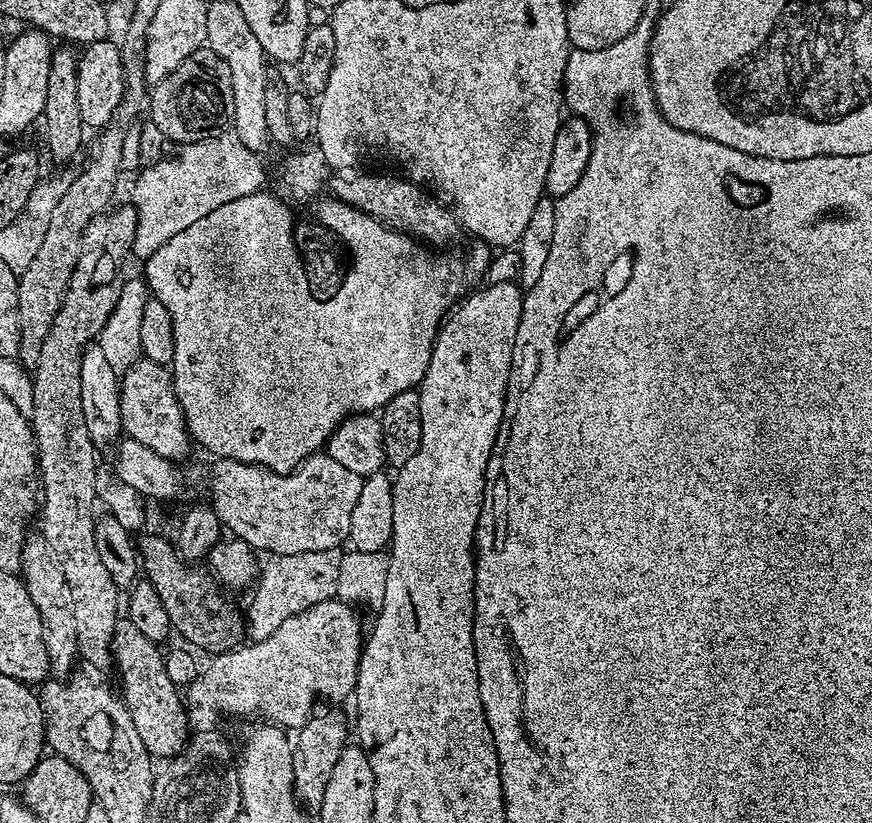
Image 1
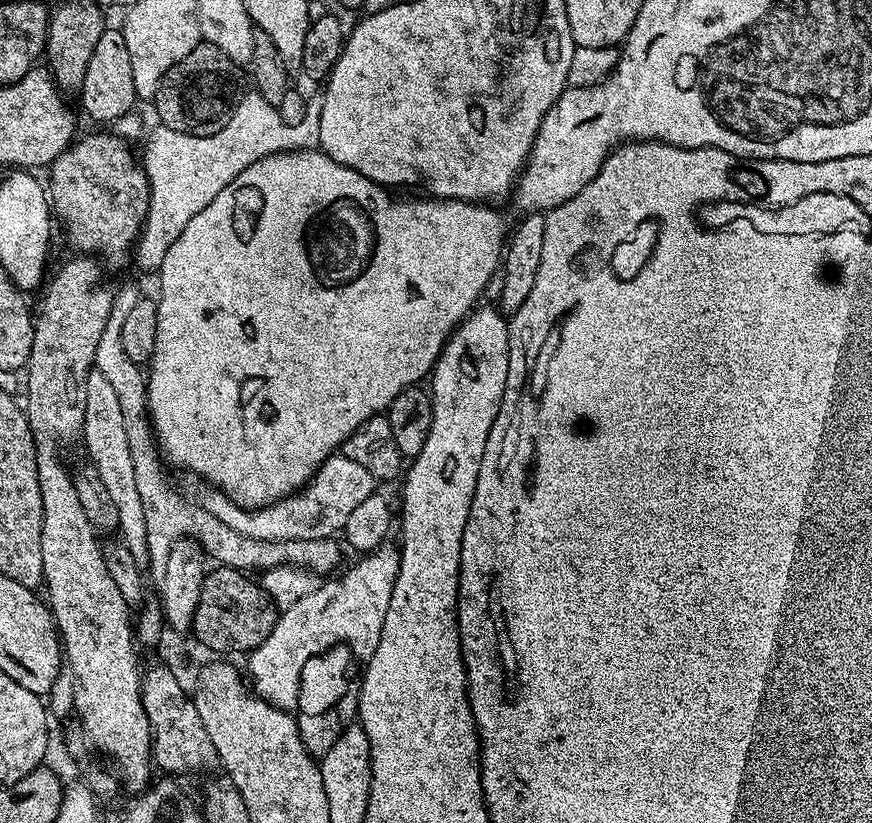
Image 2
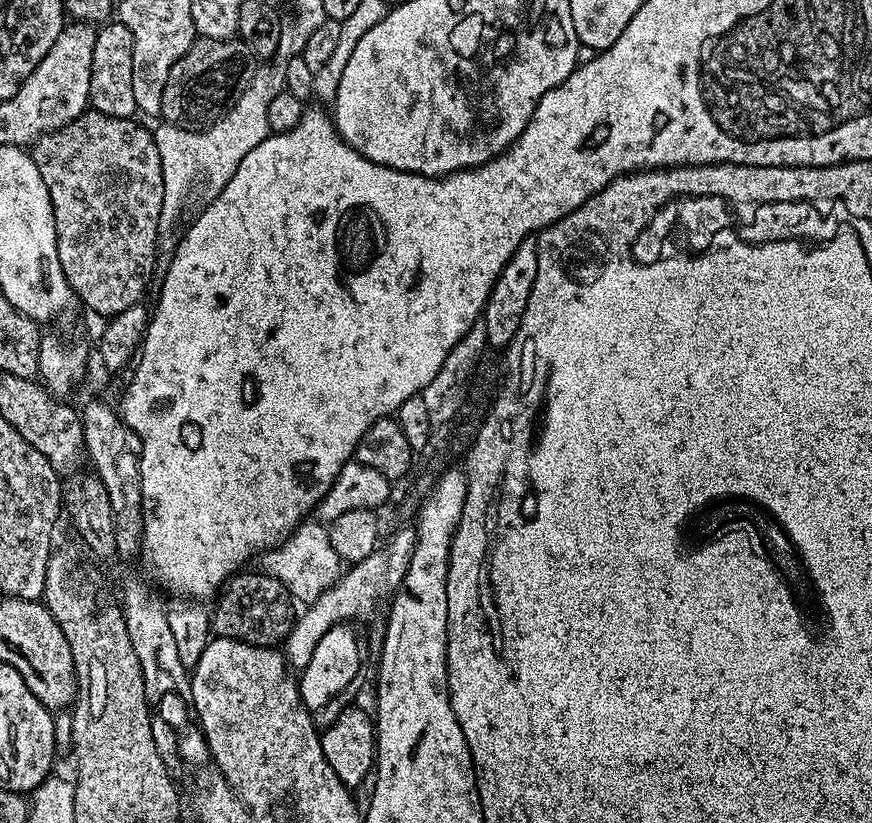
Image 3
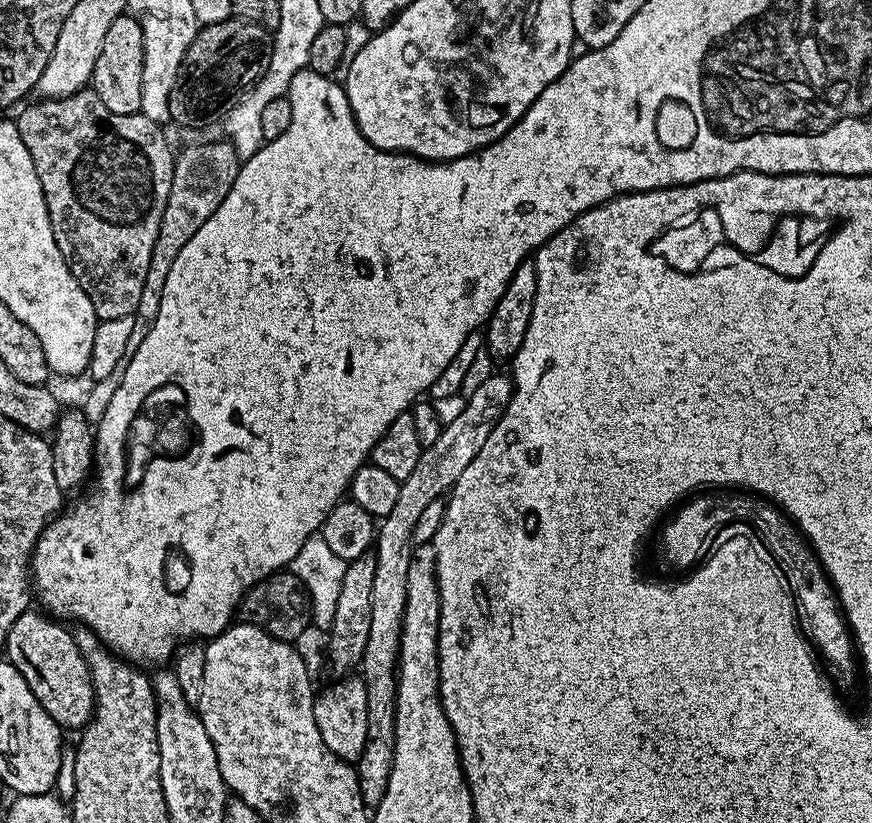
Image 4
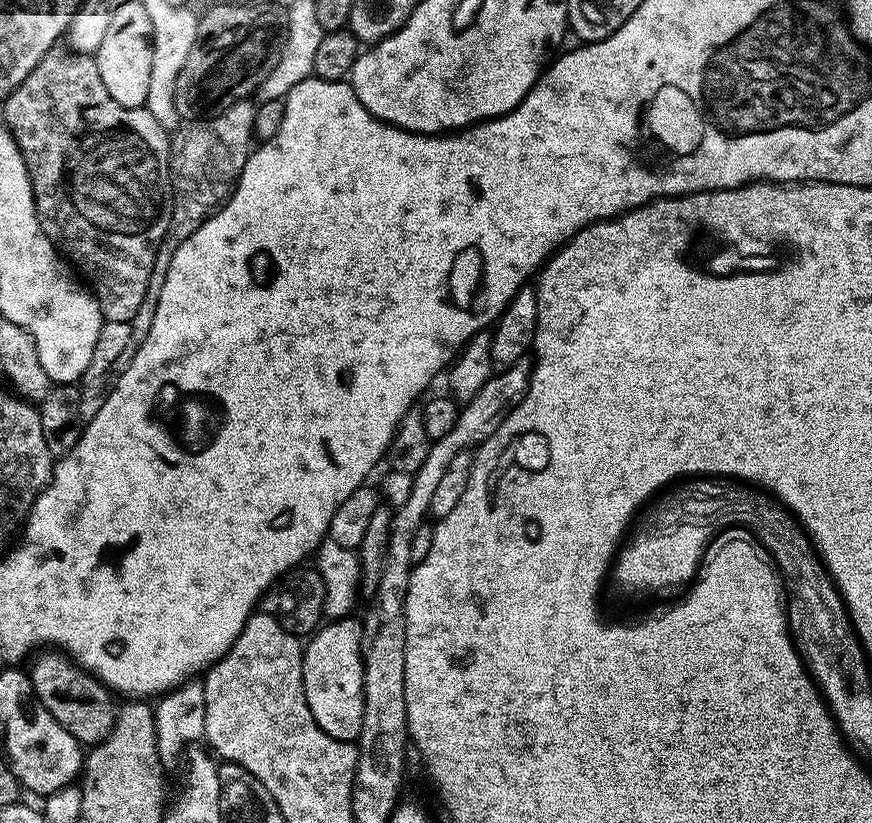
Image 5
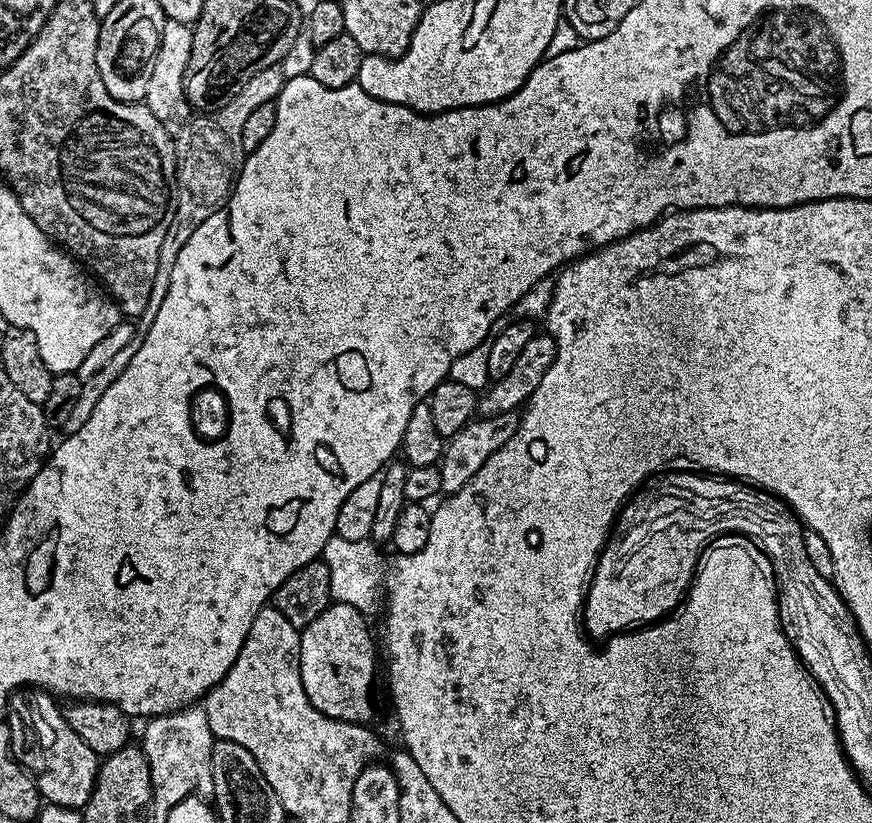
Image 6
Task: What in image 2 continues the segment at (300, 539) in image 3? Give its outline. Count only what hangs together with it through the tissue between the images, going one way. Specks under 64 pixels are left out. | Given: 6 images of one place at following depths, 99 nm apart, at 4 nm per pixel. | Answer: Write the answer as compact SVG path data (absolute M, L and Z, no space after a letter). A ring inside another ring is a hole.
M124 284L120 289L115 289L110 318L106 318L106 330L102 330L102 338L98 338L94 368L110 381L110 386L118 393L118 402L122 405L122 427L126 430L126 442L130 442L130 458L134 458L134 479L138 485L138 494L142 498L142 515L146 518L149 565L163 566L172 543L176 539L188 537L201 545L205 557L212 559L213 556L217 565L239 568L245 574L251 573L251 568L267 570L285 562L307 569L313 574L331 573L331 568L340 560L340 548L335 539L278 542L248 538L230 530L225 523L218 521L206 510L188 504L175 487L168 488L167 476L162 469L156 468L162 464L162 460L154 451L154 433L148 418L149 409L144 406L144 396L149 395L145 373L141 365L130 362L126 350L122 350L122 325L130 314L130 306L134 306L134 302L141 299L142 292L132 284Z

